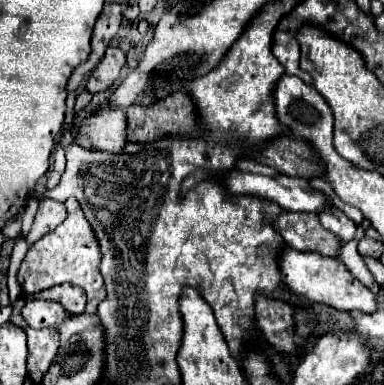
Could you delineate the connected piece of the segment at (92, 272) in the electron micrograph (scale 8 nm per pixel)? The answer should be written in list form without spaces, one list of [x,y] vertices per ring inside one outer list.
[[[69,197],[65,201],[65,207],[67,207],[67,219],[51,233],[47,233],[45,237],[41,237],[39,241],[35,241],[21,267],[19,267],[19,273],[17,273],[17,283],[21,285],[21,291],[23,293],[39,293],[43,289],[49,289],[53,285],[59,285],[59,283],[73,283],[73,285],[79,285],[85,293],[87,293],[87,307],[85,307],[85,313],[93,315],[97,311],[97,303],[105,299],[105,287],[103,287],[103,279],[101,279],[101,273],[99,273],[99,261],[101,261],[101,251],[99,251],[99,245],[97,245],[97,239],[95,239],[95,233],[89,225],[89,221],[85,219],[79,203]]]

